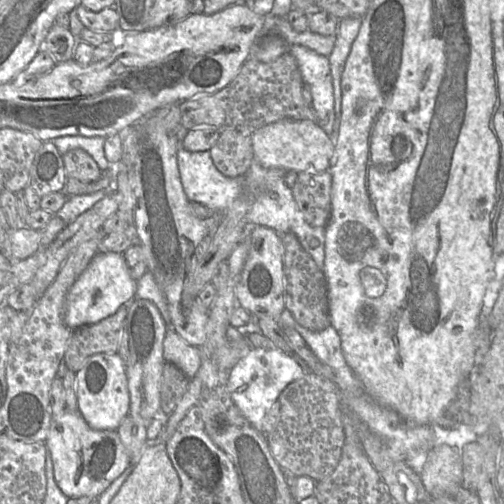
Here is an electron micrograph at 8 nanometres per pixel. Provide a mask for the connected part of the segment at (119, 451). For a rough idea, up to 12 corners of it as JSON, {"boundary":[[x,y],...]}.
{"boundary":[[77,411],[45,444],[68,498],[97,499],[130,465],[117,430]]}

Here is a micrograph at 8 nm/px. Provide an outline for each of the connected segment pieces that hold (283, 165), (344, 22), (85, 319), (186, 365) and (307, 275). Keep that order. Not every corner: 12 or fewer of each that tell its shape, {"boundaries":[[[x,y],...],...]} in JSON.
{"boundaries":[[[313,121],[253,133],[255,160],[329,172],[335,138]],[[363,16],[340,20],[329,56],[336,94],[342,95],[341,74]],[[98,253],[70,288],[64,322],[96,324],[135,298],[123,253]],[[173,329],[163,341],[165,362],[189,379],[201,366],[201,351]],[[294,234],[284,245],[285,306],[311,331],[331,326],[323,269]]]}

